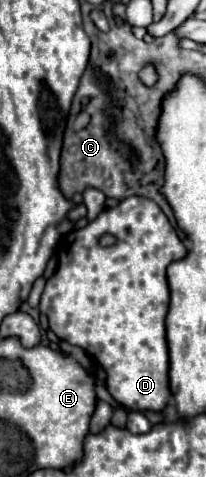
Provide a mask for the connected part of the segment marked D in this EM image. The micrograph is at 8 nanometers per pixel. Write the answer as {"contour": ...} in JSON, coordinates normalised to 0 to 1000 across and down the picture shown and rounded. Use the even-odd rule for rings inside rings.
{"contour":[[[602,417],[553,438],[505,438],[417,476],[311,493],[282,505],[282,564],[223,589],[194,652],[233,660],[243,690],[282,711],[417,732],[524,782],[534,828],[641,862],[786,862],[825,836],[825,748],[806,719],[796,669],[816,656],[816,551],[883,543],[903,518],[864,501],[854,484],[816,468],[777,434],[728,417]],[[553,488],[573,509],[544,518],[485,518],[485,497]]]}

